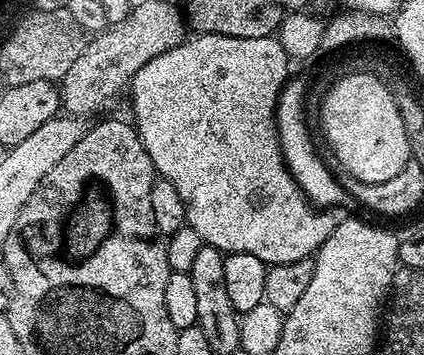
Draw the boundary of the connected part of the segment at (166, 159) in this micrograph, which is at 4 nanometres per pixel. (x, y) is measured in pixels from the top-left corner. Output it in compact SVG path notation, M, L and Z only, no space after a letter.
M196 33L191 37L185 38L184 42L178 44L174 49L170 49L166 53L158 53L158 57L154 57L154 61L146 61L146 65L142 65L142 69L138 69L138 73L134 73L134 77L130 84L133 115L131 118L134 120L136 131L140 134L142 145L146 145L146 153L150 153L150 161L156 166L157 176L166 181L170 181L170 185L174 185L174 189L178 189L178 197L182 197L182 205L186 205L186 217L188 218L187 226L192 227L194 231L198 233L198 237L201 238L204 245L216 247L219 251L230 255L234 253L250 253L250 257L258 257L258 261L262 261L266 265L271 265L273 263L289 263L290 261L302 261L303 259L313 258L316 252L319 251L320 246L326 241L326 237L330 237L330 233L334 233L334 229L338 229L338 225L346 218L345 212L339 209L317 209L313 204L309 203L308 198L300 192L300 186L294 181L290 169L284 163L282 149L278 141L278 133L276 132L276 98L290 78L288 64L290 64L290 58L287 52L284 51L279 40L271 35L267 35L266 37L222 37L221 35L202 35Z

